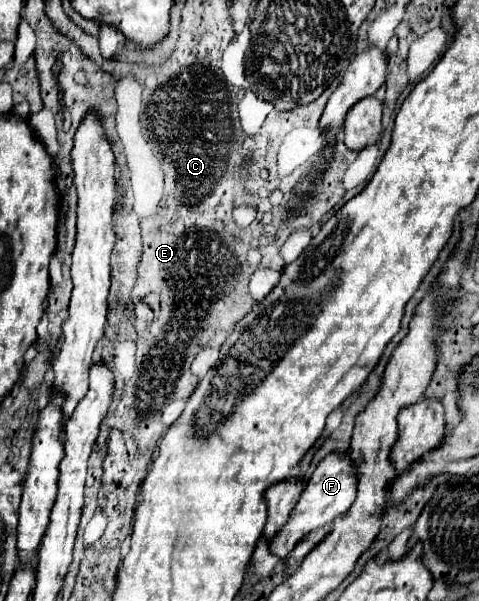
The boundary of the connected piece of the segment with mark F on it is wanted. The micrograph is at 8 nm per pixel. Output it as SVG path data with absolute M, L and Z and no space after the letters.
M327 455L327 459L321 459L319 465L315 467L311 479L307 481L289 521L287 527L283 527L275 539L271 539L269 547L275 555L279 557L287 557L287 553L313 529L323 527L333 523L339 515L343 515L351 503L355 501L355 493L357 493L357 463L351 459L351 455Z

